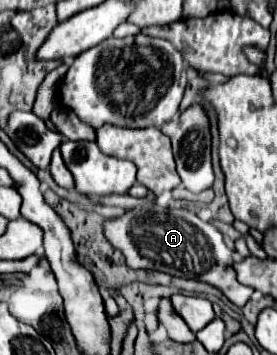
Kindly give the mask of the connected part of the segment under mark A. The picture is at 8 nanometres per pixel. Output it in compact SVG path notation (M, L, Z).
M160 206L126 210L122 216L106 220L102 228L106 240L124 254L126 266L132 270L156 270L178 278L206 282L218 288L234 306L244 306L254 292L236 280L232 250L226 248L222 234L210 222L202 222L190 210L160 210Z

